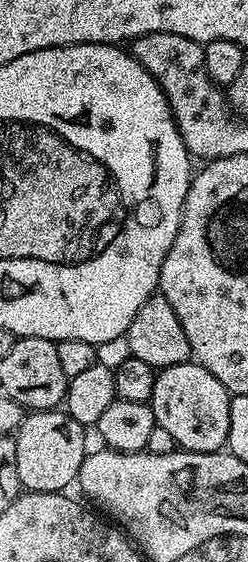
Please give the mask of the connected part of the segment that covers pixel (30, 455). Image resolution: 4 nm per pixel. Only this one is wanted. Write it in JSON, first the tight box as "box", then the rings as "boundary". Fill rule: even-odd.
{"box":[16,408,88,493],"boundary":[[[61,408],[44,409],[23,416],[16,430],[16,462],[19,483],[32,493],[61,493],[78,480],[78,472],[88,452],[87,430]]]}

